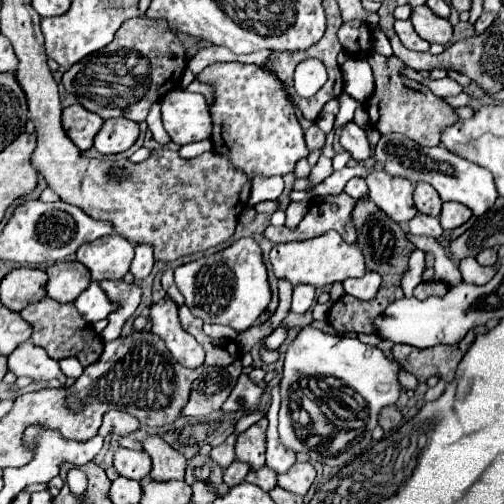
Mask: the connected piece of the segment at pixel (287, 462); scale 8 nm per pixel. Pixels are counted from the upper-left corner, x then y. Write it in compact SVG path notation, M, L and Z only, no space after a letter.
M279 385L272 389L271 407L267 411L267 419L269 419L269 427L267 427L267 467L273 469L275 473L283 473L287 471L293 463L295 463L295 451L287 449L281 441L279 441L278 433L278 412L281 405L281 396Z

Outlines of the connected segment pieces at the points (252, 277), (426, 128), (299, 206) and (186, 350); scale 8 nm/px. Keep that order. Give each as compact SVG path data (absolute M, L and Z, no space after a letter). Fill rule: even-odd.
M241 237L223 251L179 265L175 269L175 283L195 317L203 323L229 325L237 333L249 329L271 301L263 253L253 237Z
M371 53L369 63L371 63L373 75L375 75L375 91L373 91L373 97L367 99L365 109L371 117L373 127L377 129L377 123L379 123L379 133L383 133L383 135L401 133L407 139L415 141L417 145L425 145L425 147L439 145L439 131L457 121L455 111L443 99L435 97L425 85L415 83L413 87L417 87L417 89L413 89L409 85L411 79L407 79L399 73L399 69L403 67L403 61L399 61L397 57L385 59L379 53ZM377 95L379 95L379 107L377 107Z
M297 201L297 203L289 203L289 207L285 209L285 226L294 230L303 219L303 215L305 215L308 210L309 201Z
M165 297L151 307L151 331L159 335L171 355L185 367L201 367L205 359L203 347L181 327L178 317L179 306Z

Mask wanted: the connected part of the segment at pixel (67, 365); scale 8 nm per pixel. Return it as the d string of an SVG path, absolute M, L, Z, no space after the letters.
M65 357L65 359L61 359L59 367L61 367L61 371L63 371L65 377L77 379L83 373L83 365L77 361L77 357Z

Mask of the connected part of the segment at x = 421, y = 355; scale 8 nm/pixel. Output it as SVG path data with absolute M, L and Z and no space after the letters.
M487 327L471 329L459 343L455 345L437 345L431 349L415 349L409 345L393 345L393 361L403 365L409 373L413 373L419 381L427 381L429 377L437 375L443 377L447 383L455 377L455 369L463 359L465 351L473 343L479 333L487 333Z

